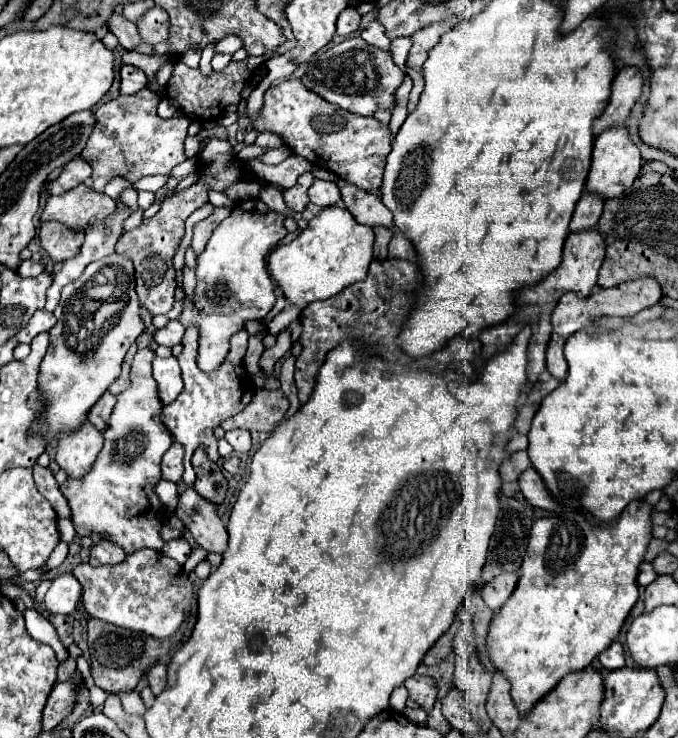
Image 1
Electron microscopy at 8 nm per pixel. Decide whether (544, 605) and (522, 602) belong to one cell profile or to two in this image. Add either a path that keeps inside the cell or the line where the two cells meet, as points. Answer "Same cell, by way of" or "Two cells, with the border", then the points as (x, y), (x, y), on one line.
Same cell, by way of (531, 601)

